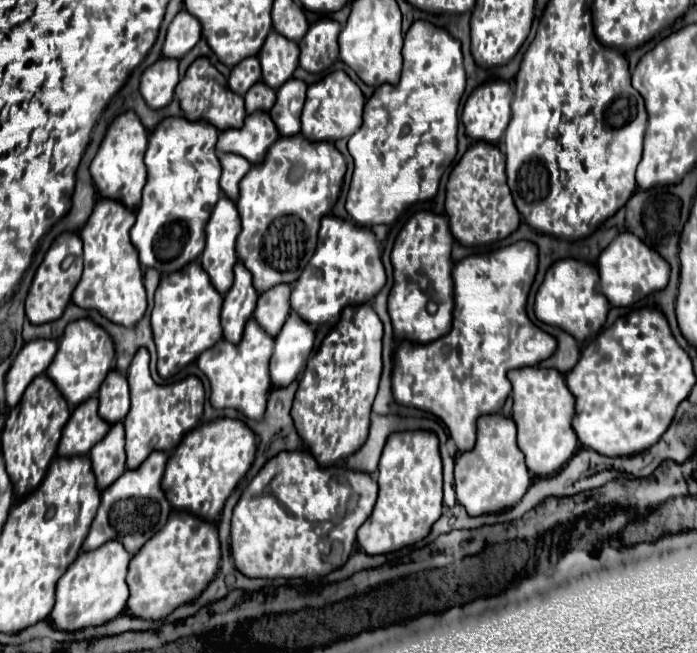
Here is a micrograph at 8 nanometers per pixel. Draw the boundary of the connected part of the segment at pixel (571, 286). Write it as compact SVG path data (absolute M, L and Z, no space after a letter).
M560 259L546 271L544 283L536 293L534 305L534 313L542 323L556 325L568 331L576 341L584 341L586 337L598 333L606 321L608 309L610 303L600 293L598 269L594 265L576 259Z

